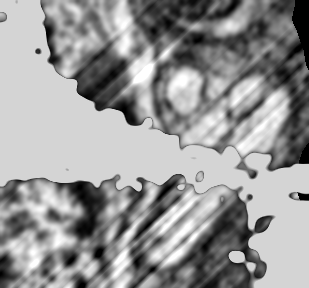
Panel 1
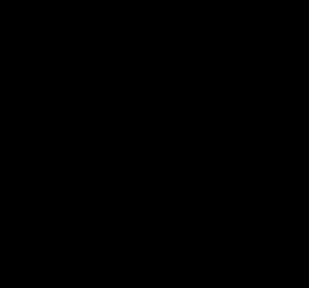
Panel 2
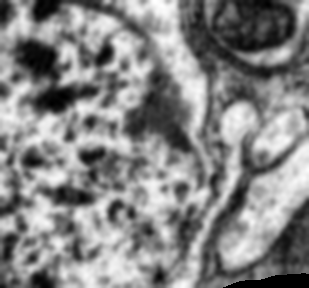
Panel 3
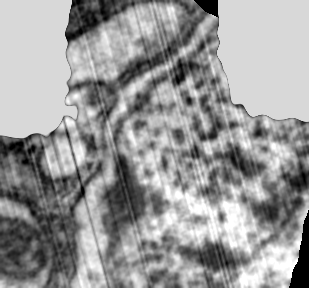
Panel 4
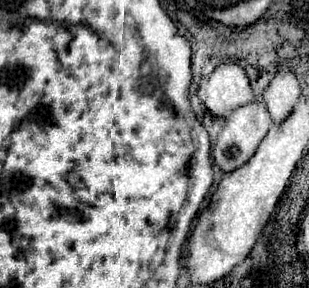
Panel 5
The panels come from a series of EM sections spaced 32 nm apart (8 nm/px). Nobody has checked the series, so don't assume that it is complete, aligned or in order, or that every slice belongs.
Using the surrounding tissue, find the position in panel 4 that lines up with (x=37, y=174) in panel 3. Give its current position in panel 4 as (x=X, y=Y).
(x=267, y=196)

